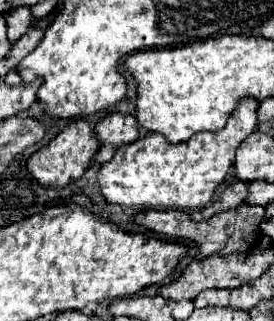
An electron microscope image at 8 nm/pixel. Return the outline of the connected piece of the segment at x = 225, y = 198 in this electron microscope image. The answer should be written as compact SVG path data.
M236 181L234 185L230 185L222 197L218 201L214 201L214 205L210 207L204 207L204 209L198 209L198 211L192 211L192 219L194 221L202 221L202 219L210 219L212 215L220 213L220 211L226 211L226 209L234 209L238 205L244 203L246 199L246 191L248 191L248 183L242 183L242 181Z

